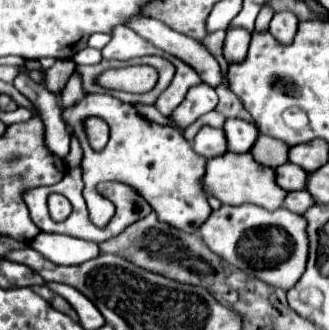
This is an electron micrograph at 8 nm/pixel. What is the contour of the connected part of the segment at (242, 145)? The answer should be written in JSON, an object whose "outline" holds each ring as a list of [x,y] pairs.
{"outline":[[[226,120],[224,122],[224,134],[228,142],[228,150],[232,152],[248,152],[258,136],[258,130],[254,124],[244,120]]]}

